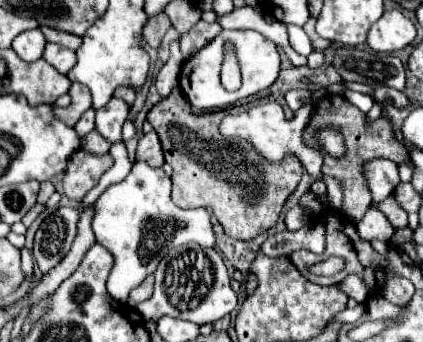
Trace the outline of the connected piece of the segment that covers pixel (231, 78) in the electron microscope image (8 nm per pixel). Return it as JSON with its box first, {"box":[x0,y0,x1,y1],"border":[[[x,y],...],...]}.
{"box":[221,44,241,91],"border":[[[232,44],[225,45],[225,56],[223,67],[221,70],[221,83],[228,91],[235,91],[241,87],[241,73],[238,66],[237,58],[234,55],[234,47]]]}

